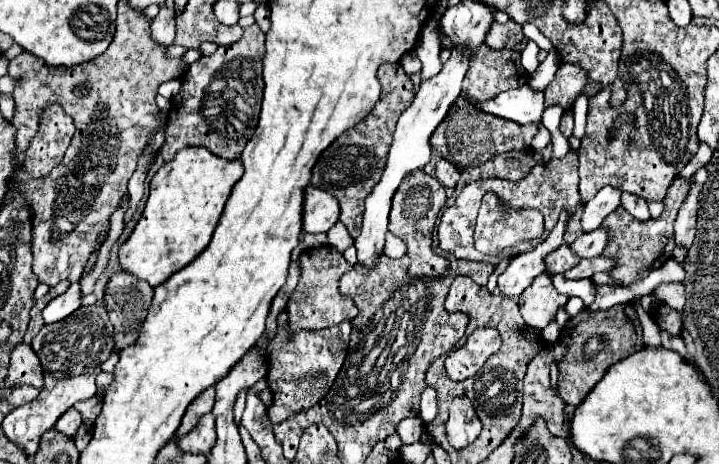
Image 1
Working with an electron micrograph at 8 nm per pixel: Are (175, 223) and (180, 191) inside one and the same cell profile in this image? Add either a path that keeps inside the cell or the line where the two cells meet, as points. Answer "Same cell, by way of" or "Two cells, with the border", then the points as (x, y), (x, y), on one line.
Same cell, by way of (183, 208)

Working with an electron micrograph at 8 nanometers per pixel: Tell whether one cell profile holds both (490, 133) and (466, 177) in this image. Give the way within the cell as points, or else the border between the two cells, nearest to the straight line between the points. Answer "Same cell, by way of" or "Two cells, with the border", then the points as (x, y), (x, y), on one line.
Two cells, with the border (462, 171), (478, 167), (486, 163), (491, 157), (499, 155), (499, 153), (531, 149)

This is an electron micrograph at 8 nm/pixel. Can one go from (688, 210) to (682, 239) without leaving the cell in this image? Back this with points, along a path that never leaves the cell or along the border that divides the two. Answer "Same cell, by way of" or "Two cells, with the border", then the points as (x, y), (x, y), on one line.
Same cell, by way of (683, 225)

